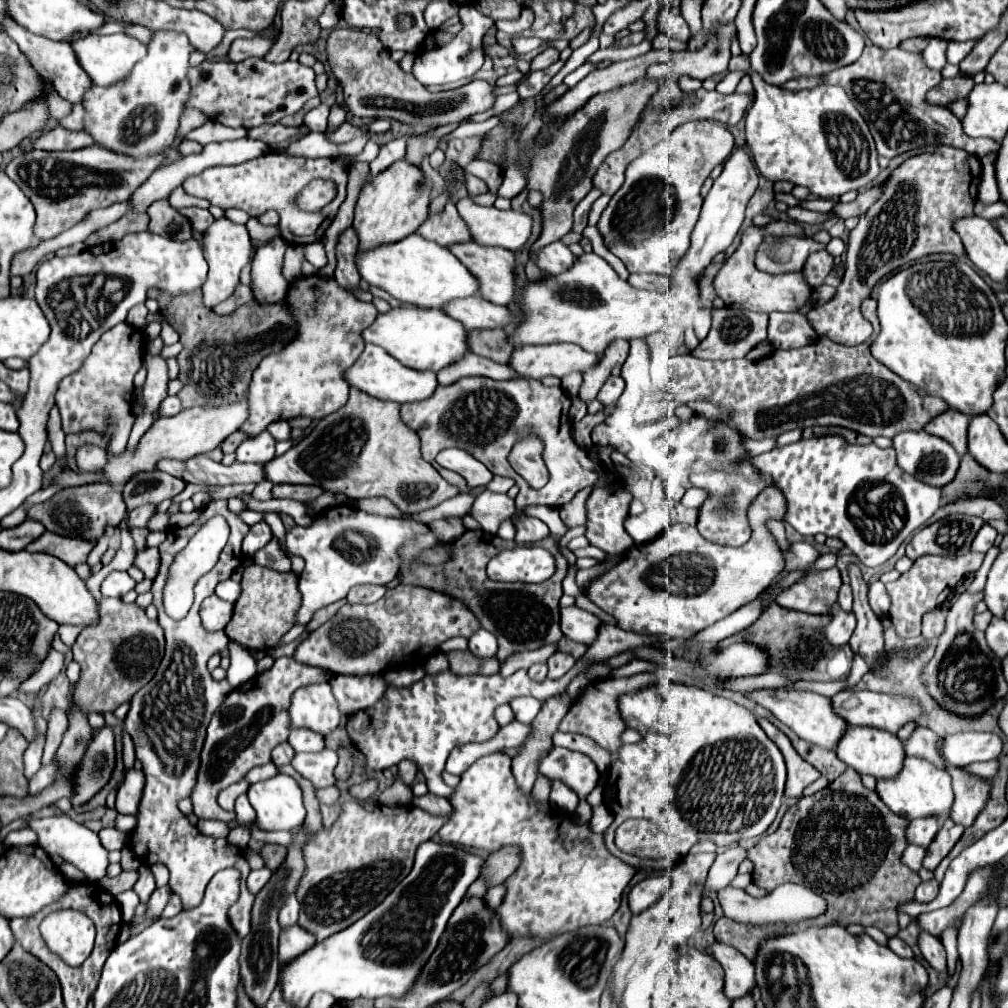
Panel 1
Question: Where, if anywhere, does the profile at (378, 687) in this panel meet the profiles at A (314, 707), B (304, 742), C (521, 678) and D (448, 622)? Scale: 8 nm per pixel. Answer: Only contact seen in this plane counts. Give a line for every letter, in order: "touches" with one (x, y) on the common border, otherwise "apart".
A: touches (335, 699)
B: apart
C: touches (368, 707)
D: touches (356, 675)

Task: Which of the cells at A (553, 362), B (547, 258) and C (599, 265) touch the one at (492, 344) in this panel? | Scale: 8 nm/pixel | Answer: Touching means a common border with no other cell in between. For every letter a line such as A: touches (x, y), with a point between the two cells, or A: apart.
A: touches (510, 355)
B: apart
C: touches (509, 342)

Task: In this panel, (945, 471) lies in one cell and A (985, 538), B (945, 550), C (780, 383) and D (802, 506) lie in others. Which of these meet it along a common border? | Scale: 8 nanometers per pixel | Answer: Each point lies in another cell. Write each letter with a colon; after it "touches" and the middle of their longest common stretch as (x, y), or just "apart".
A: apart
B: apart
C: touches (906, 430)
D: touches (910, 472)

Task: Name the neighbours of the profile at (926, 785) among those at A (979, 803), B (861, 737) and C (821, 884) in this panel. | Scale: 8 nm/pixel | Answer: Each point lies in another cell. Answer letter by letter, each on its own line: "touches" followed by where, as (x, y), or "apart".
A: touches (952, 790)
B: touches (897, 773)
C: touches (889, 808)

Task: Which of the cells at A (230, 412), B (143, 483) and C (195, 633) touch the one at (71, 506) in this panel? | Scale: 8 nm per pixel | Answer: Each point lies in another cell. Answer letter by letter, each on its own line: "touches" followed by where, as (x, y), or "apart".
A: touches (91, 483)
B: touches (123, 499)
C: apart

